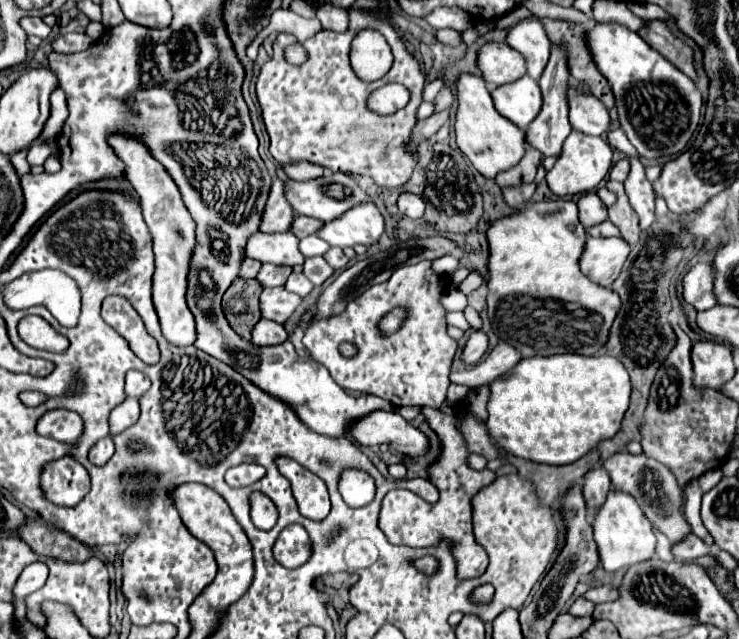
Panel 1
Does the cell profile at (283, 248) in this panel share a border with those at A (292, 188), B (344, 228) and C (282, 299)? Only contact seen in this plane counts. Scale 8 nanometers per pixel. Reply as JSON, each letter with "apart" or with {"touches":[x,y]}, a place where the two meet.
{"A":"apart","B":"apart","C":"apart"}

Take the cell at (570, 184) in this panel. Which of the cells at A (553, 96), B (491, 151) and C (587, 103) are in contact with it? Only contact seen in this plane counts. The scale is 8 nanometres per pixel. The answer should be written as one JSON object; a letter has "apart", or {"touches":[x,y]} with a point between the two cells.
{"A":{"touches":[563,143]},"B":"apart","C":{"touches":[587,133]}}

